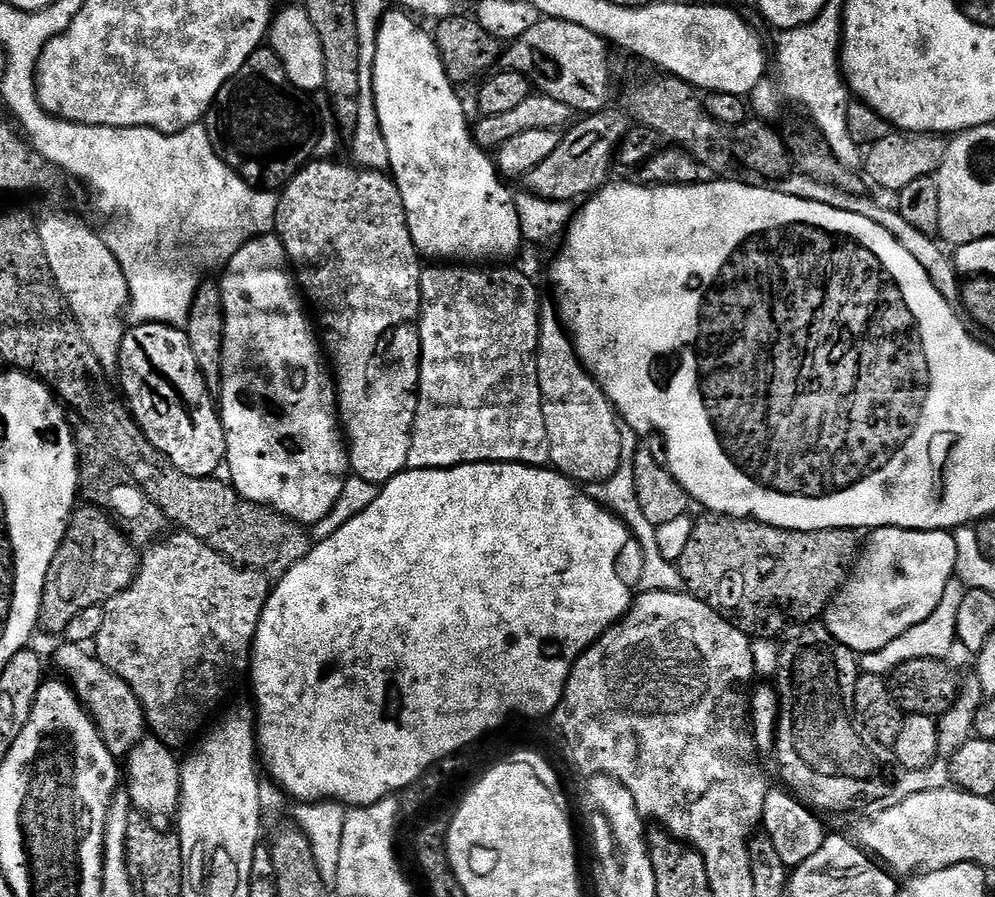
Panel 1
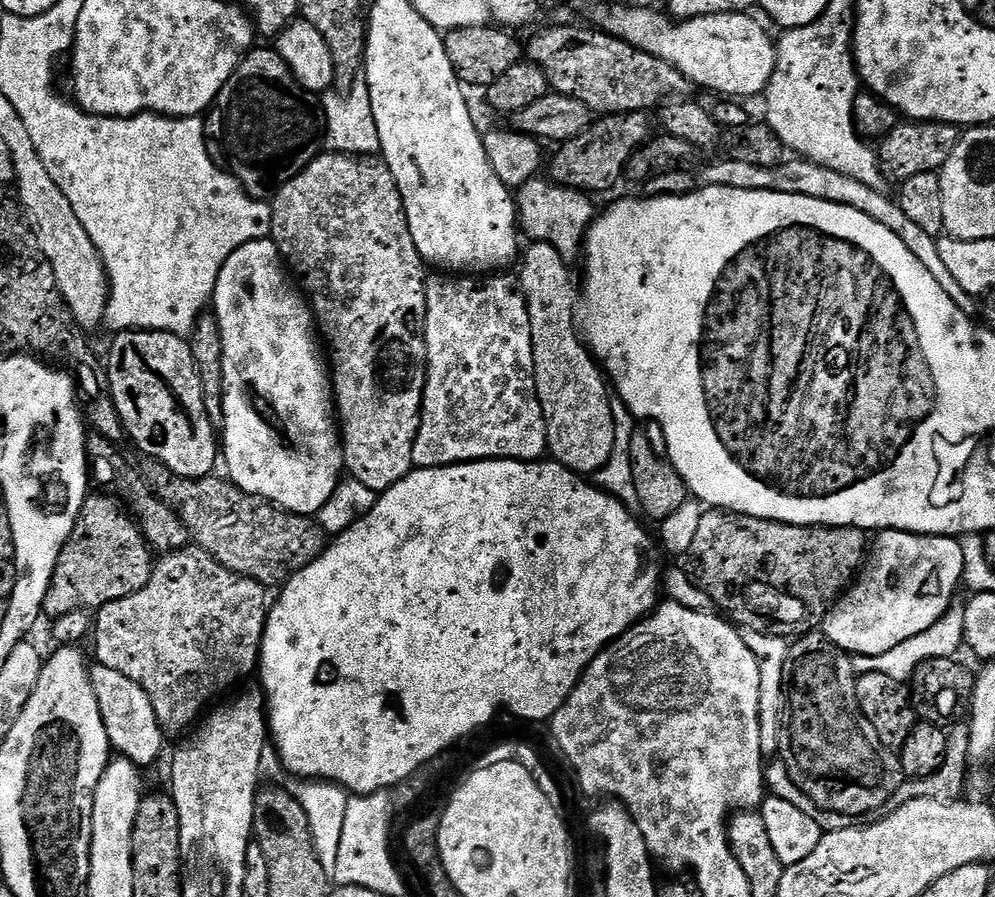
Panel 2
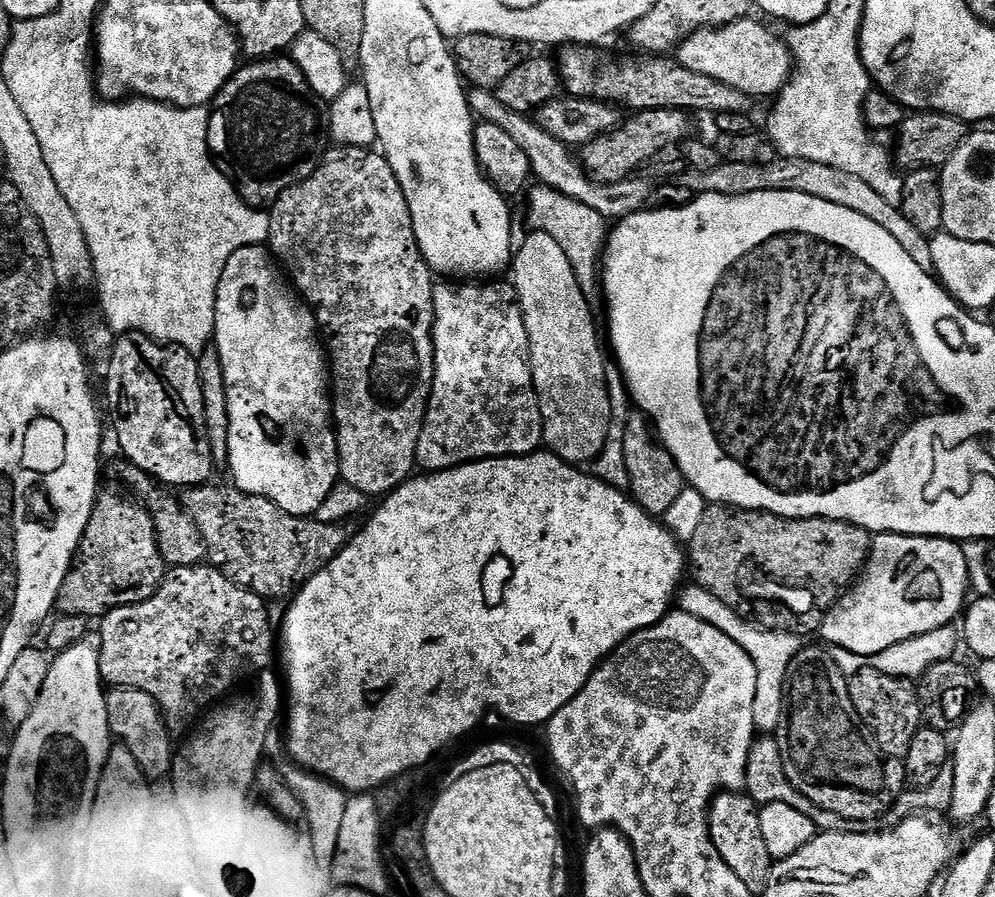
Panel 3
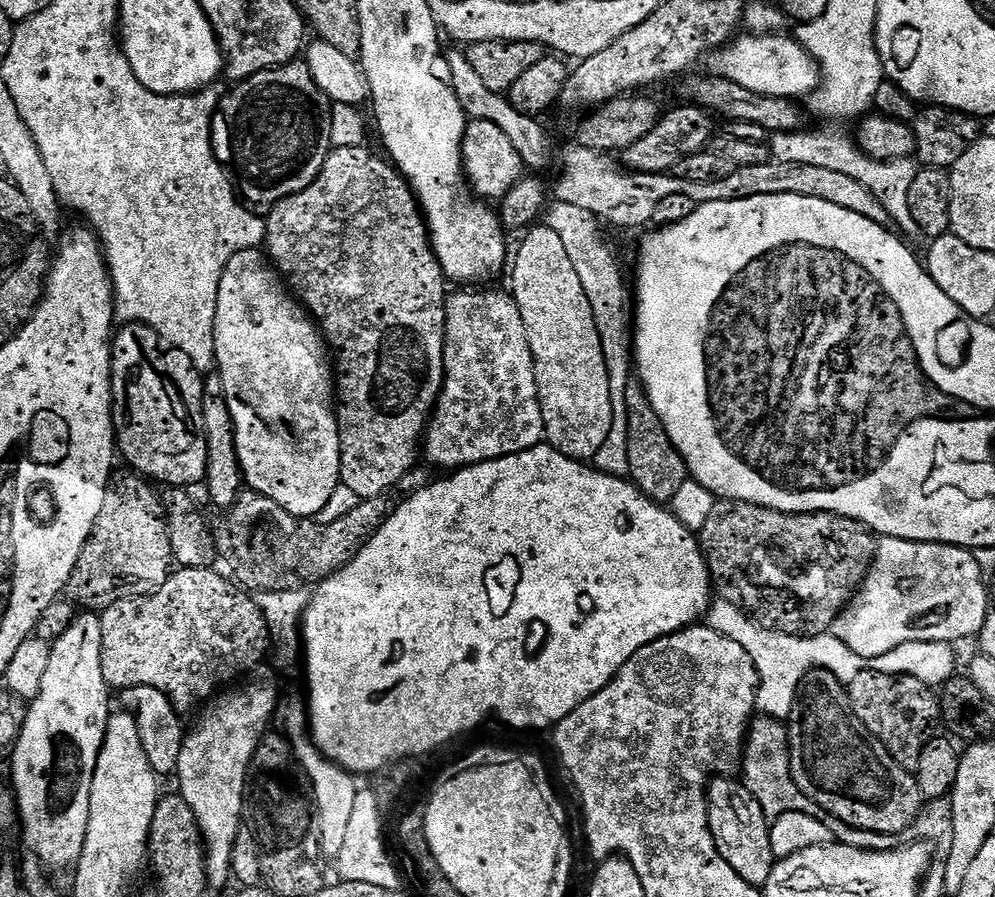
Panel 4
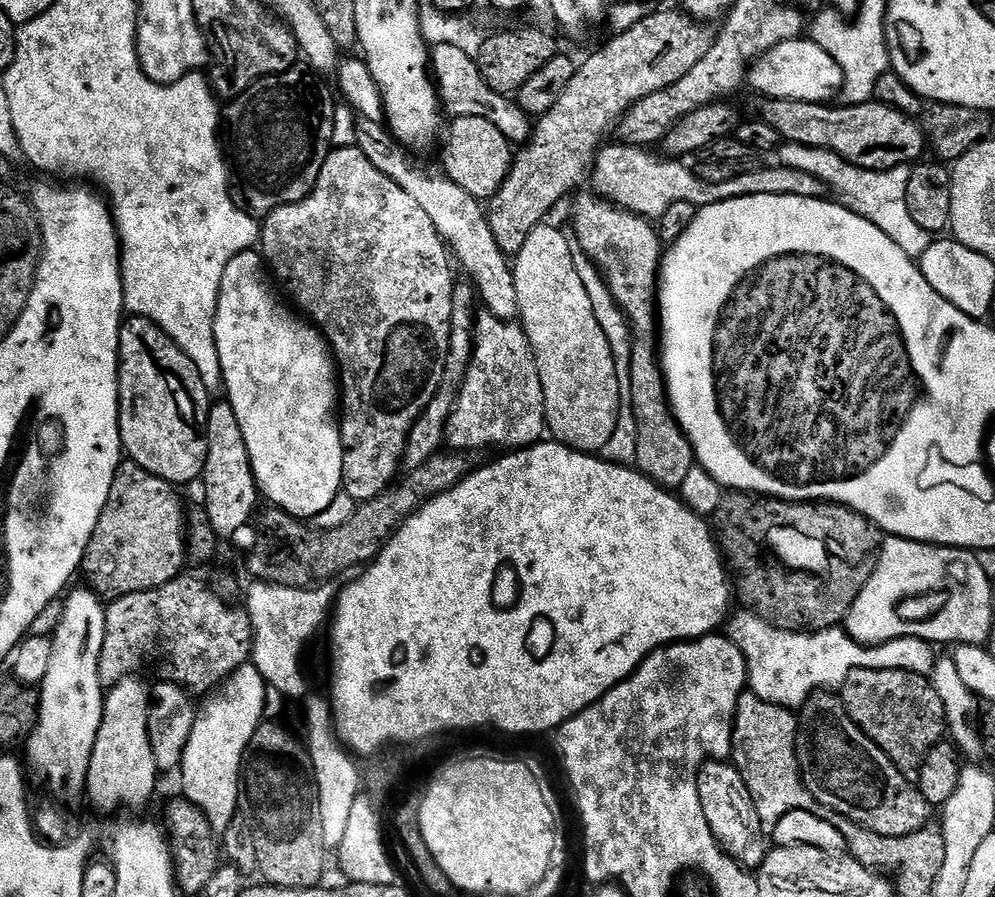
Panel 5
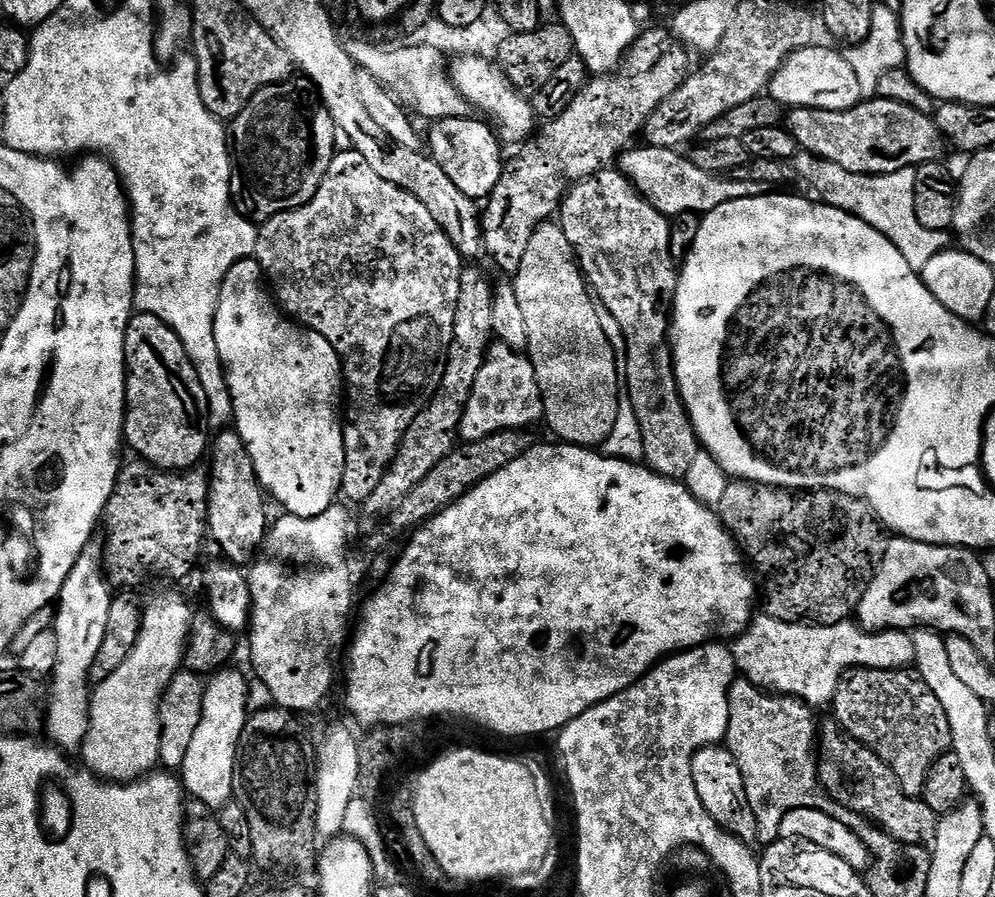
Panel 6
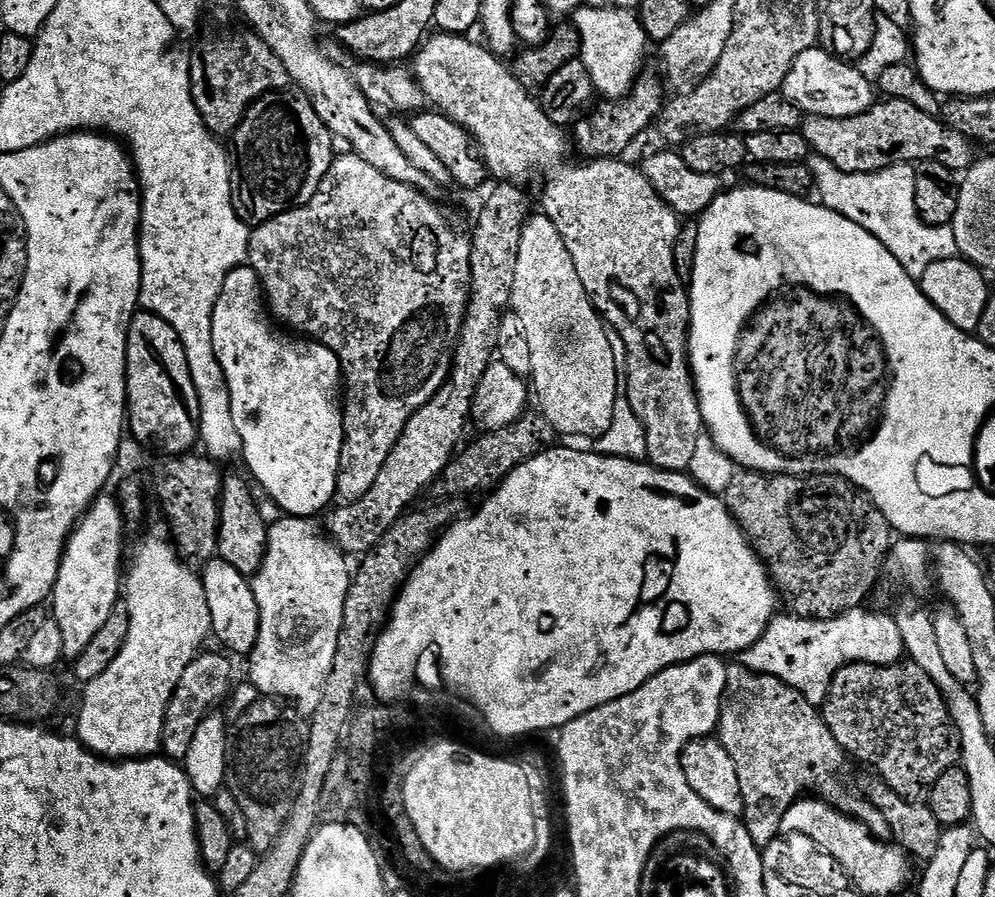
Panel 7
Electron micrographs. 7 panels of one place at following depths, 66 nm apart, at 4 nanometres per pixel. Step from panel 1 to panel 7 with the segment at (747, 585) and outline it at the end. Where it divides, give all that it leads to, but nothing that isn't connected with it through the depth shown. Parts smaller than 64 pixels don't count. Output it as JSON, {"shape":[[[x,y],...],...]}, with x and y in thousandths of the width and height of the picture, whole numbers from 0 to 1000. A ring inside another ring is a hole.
{"shape":[[[741,524],[738,528],[738,537],[734,537],[726,556],[728,563],[732,565],[732,572],[740,579],[740,584],[747,591],[756,612],[772,634],[772,645],[782,661],[787,677],[789,673],[792,677],[789,679],[795,686],[805,687],[808,691],[837,691],[839,687],[845,687],[848,682],[865,677],[869,672],[868,668],[879,658],[880,650],[884,647],[884,637],[888,633],[888,623],[890,625],[893,623],[898,610],[898,594],[896,588],[890,582],[886,569],[882,569],[880,561],[868,547],[852,535],[847,535],[845,531],[776,531],[772,526]]]}

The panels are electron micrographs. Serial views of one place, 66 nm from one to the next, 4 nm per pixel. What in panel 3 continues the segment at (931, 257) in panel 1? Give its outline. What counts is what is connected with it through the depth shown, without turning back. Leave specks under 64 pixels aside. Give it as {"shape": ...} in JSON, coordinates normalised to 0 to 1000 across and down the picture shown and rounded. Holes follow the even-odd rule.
{"shape":[[[806,176],[773,177],[771,181],[756,183],[751,178],[725,181],[718,191],[707,193],[706,207],[708,214],[721,214],[731,219],[746,216],[762,216],[763,214],[797,214],[798,216],[814,216],[814,221],[826,221],[826,225],[838,225],[838,230],[850,230],[850,234],[858,234],[858,239],[866,239],[866,243],[874,243],[874,247],[882,247],[890,261],[898,261],[898,266],[923,292],[923,297],[937,299],[936,266],[924,259],[915,243],[911,243],[899,227],[890,225],[886,216],[882,216],[866,203],[858,194],[850,194],[846,190],[838,190],[838,185],[826,185],[826,181],[810,181]]]}

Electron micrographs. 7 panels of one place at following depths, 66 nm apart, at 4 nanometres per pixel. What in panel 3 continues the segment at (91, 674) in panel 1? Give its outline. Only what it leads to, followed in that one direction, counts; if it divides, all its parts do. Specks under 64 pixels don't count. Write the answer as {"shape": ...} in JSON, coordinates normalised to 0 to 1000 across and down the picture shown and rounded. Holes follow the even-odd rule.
{"shape":[[[113,765],[107,771],[109,778],[109,810],[114,817],[122,821],[126,833],[135,841],[135,845],[141,851],[146,862],[165,861],[172,862],[175,846],[175,833],[173,834],[173,821],[170,808],[165,802],[157,780],[151,774],[147,774],[142,767],[136,765]]]}

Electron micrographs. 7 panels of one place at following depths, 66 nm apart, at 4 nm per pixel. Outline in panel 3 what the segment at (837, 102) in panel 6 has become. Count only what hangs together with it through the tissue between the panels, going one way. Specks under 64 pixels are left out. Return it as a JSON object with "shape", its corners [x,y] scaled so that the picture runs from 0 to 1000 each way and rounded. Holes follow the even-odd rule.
{"shape":[[[760,20],[725,31],[707,31],[690,40],[682,51],[681,69],[689,74],[689,78],[710,82],[710,87],[722,87],[722,91],[730,91],[730,96],[738,96],[738,100],[746,100],[757,109],[779,108],[791,94],[798,75],[791,48],[785,41],[783,45],[770,28],[763,27]]]}

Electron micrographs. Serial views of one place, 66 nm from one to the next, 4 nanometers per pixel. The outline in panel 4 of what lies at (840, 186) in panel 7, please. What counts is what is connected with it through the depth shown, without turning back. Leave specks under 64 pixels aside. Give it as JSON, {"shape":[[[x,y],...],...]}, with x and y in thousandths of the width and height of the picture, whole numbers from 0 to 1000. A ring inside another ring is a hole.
{"shape":[[[812,146],[779,148],[774,156],[775,177],[782,179],[784,183],[826,185],[829,190],[838,190],[841,194],[850,194],[851,197],[858,198],[858,203],[864,203],[870,212],[874,212],[874,216],[892,235],[893,246],[897,251],[901,249],[902,252],[899,251],[899,253],[910,264],[922,262],[923,258],[912,229],[912,216],[922,193],[920,186],[909,187],[913,185],[910,185],[904,178],[889,181],[874,176],[864,166],[863,159],[857,153],[855,156],[854,153],[847,152],[844,147]]]}

